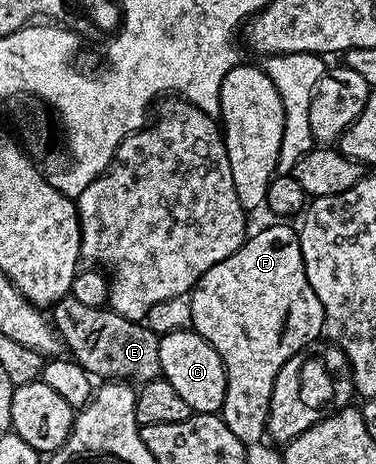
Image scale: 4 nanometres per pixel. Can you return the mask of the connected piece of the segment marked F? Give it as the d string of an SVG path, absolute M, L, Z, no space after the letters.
M272 223L276 224L262 229L261 232L253 231L241 248L234 250L234 254L210 266L210 270L202 274L202 278L190 293L191 327L206 342L210 342L214 350L218 350L228 375L226 398L218 414L245 446L259 444L265 439L270 394L274 394L274 378L278 378L278 370L282 370L282 366L286 366L286 362L294 354L298 354L310 344L317 343L324 331L322 302L318 302L314 286L310 286L310 278L306 278L300 233L293 225L292 228L288 225L291 223Z

